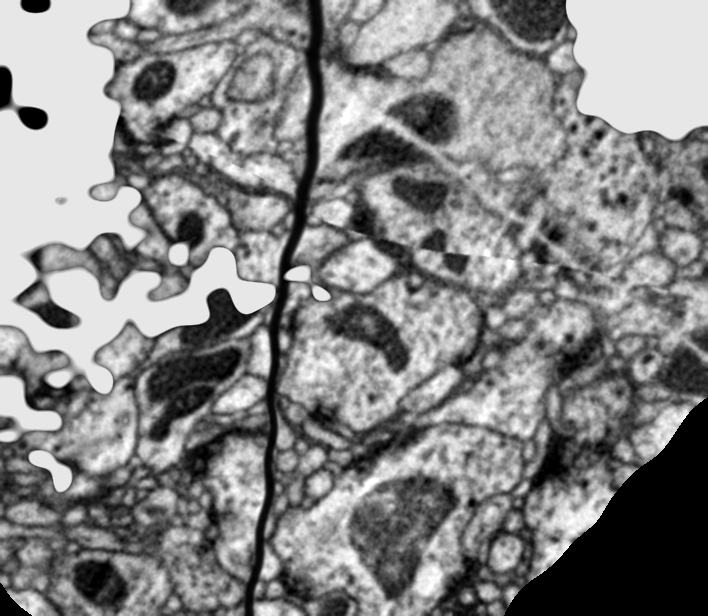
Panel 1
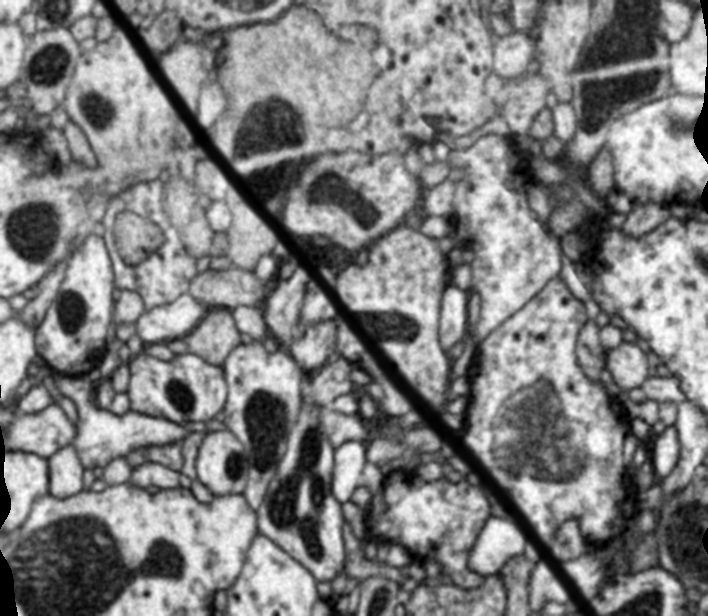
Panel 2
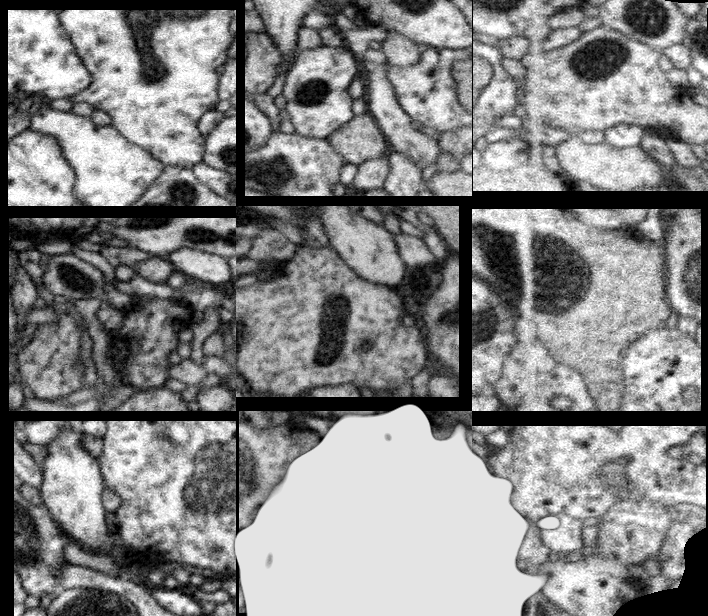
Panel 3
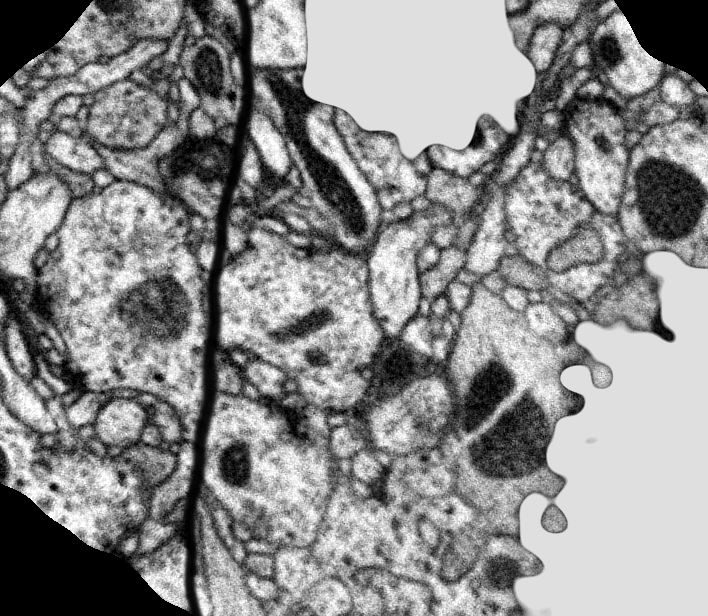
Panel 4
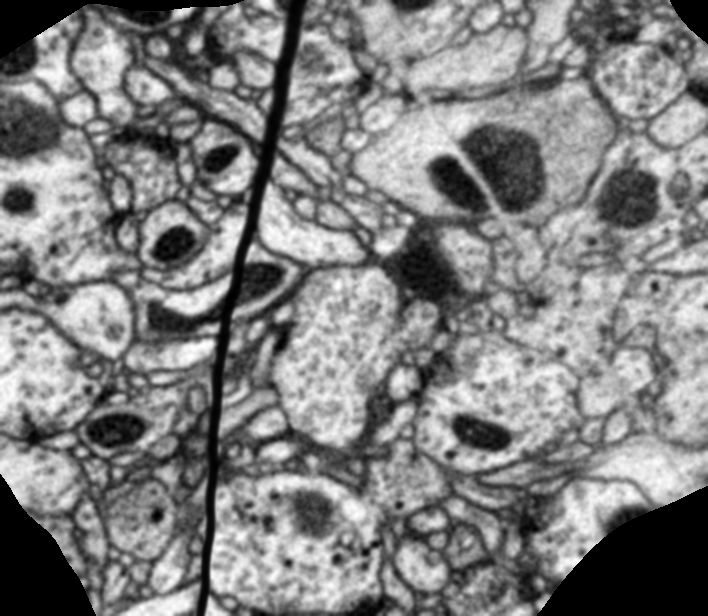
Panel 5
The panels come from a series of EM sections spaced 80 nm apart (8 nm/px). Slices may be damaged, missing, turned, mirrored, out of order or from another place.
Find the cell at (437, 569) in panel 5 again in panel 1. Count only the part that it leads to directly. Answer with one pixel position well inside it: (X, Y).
(506, 552)

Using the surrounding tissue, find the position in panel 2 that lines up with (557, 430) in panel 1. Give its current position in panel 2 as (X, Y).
(560, 233)

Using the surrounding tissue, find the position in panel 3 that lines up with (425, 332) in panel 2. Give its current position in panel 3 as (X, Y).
(322, 373)

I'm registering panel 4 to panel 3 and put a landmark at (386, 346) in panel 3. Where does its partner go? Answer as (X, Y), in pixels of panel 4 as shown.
(332, 376)

